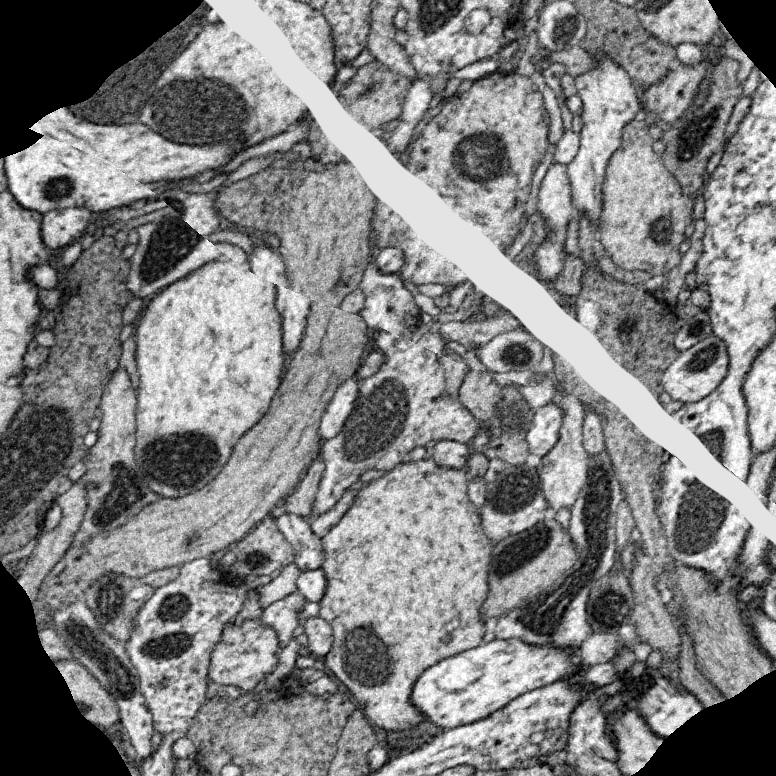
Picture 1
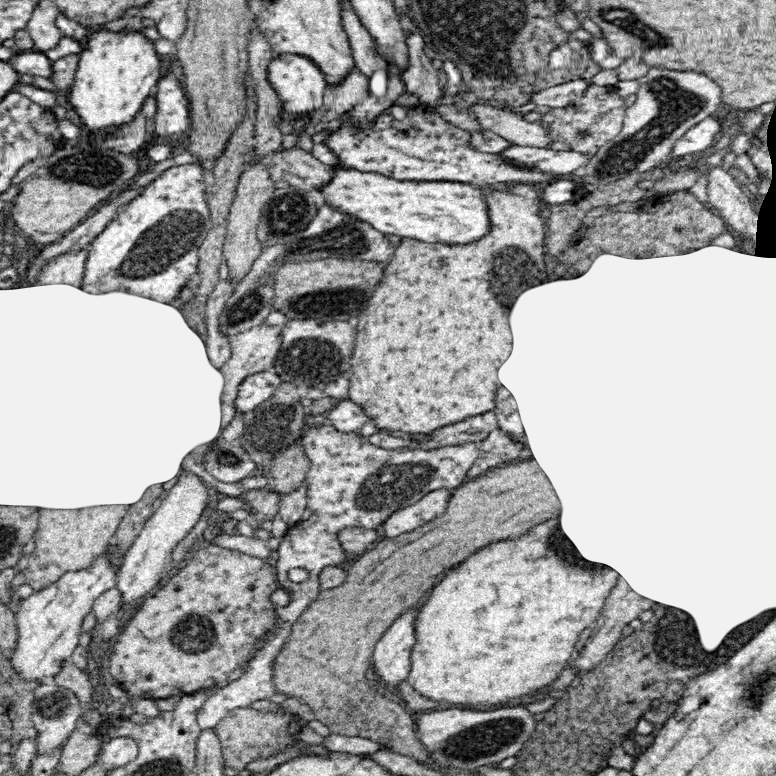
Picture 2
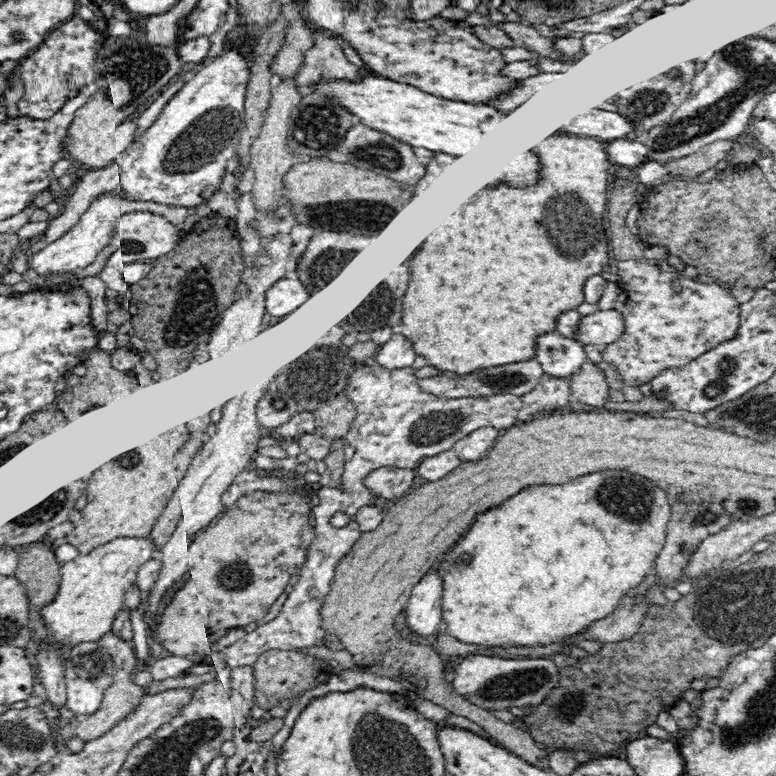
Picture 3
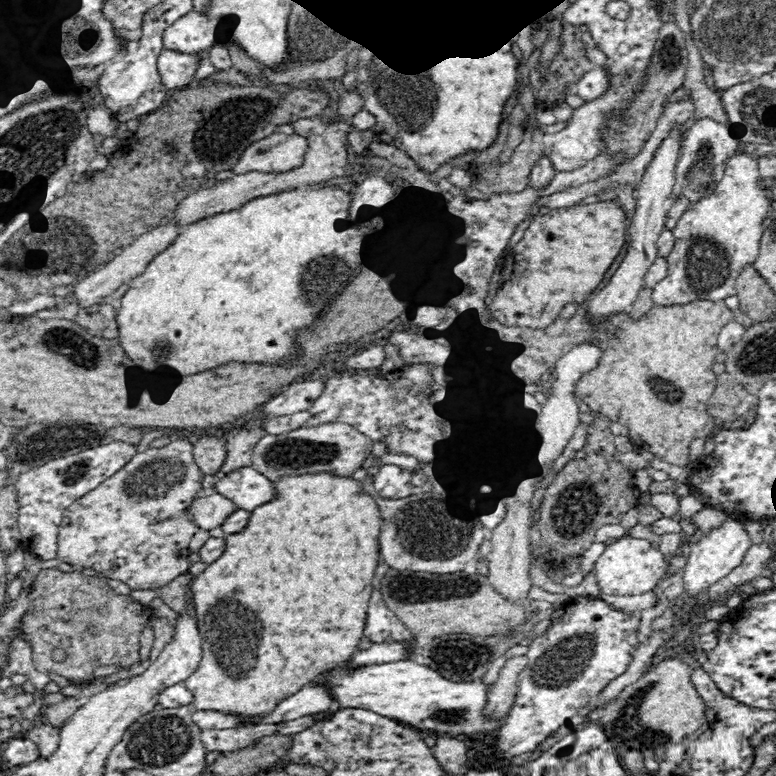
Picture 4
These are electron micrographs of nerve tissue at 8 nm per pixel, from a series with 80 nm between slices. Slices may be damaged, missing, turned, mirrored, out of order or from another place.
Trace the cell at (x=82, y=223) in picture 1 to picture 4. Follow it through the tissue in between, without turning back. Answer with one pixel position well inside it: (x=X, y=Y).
(x=176, y=68)

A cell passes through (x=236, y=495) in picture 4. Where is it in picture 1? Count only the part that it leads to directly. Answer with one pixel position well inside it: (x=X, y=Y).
(x=296, y=529)

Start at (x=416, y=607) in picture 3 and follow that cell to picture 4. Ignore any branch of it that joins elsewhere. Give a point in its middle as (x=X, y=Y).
(x=373, y=194)

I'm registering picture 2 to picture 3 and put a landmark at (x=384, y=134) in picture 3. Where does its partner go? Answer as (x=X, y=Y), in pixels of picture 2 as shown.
(x=348, y=222)

